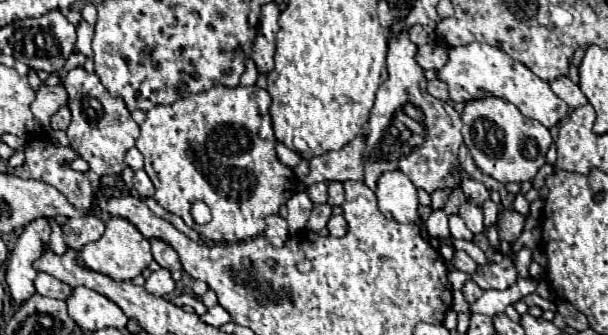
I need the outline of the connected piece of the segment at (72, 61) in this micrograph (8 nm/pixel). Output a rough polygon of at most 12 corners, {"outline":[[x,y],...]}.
{"outline":[[73,52],[59,71],[65,78],[69,71],[84,66],[86,56]]}

